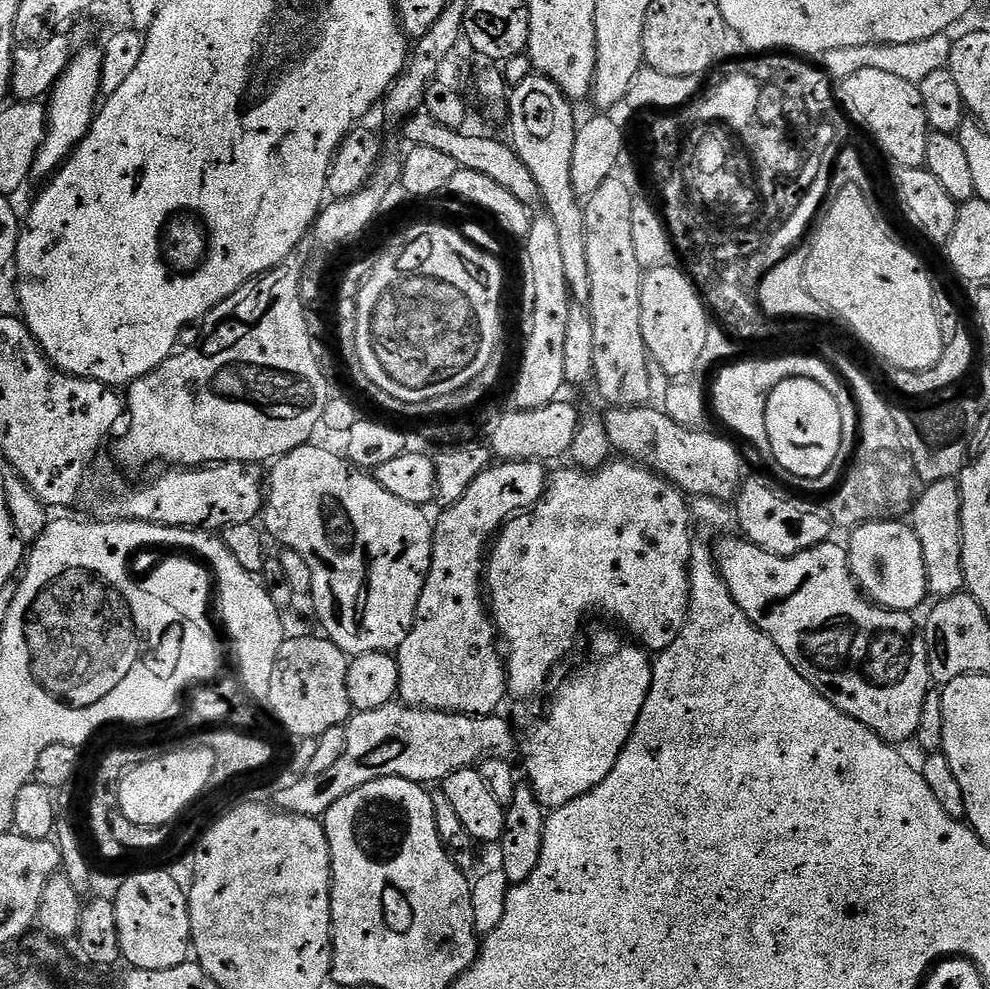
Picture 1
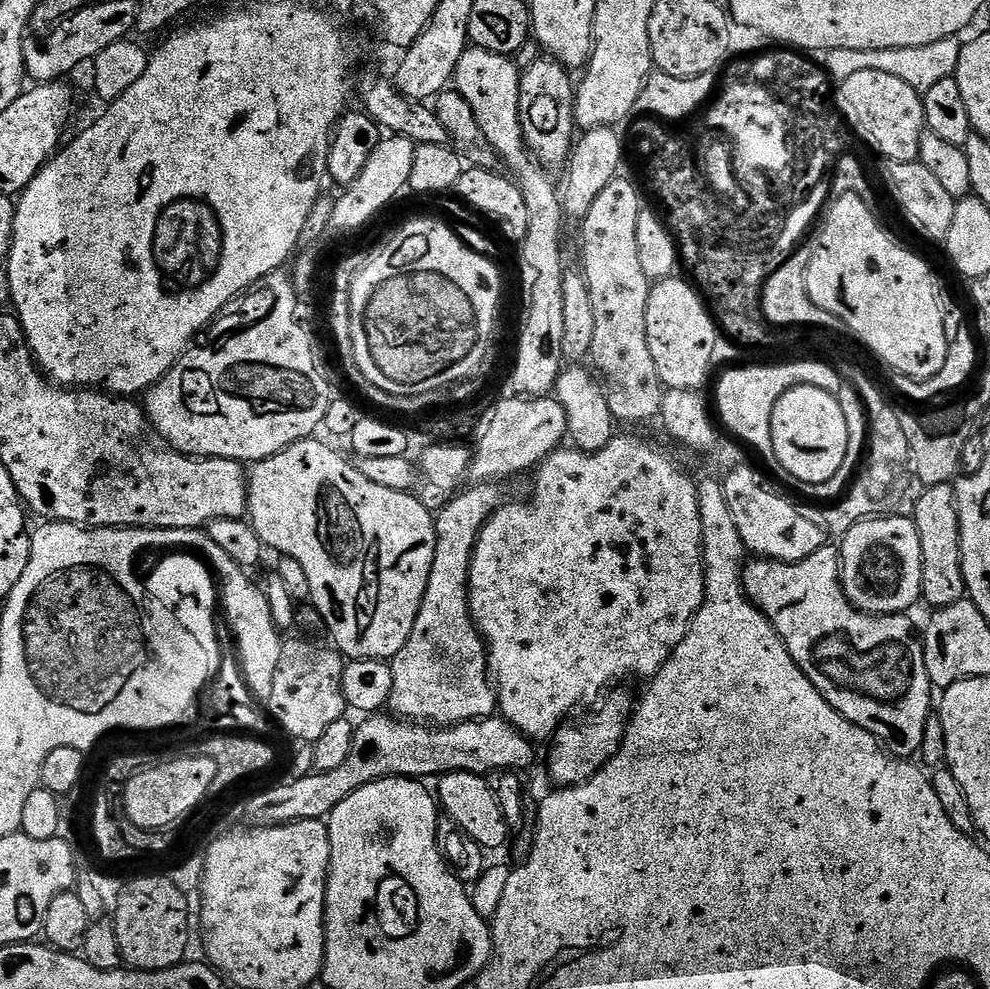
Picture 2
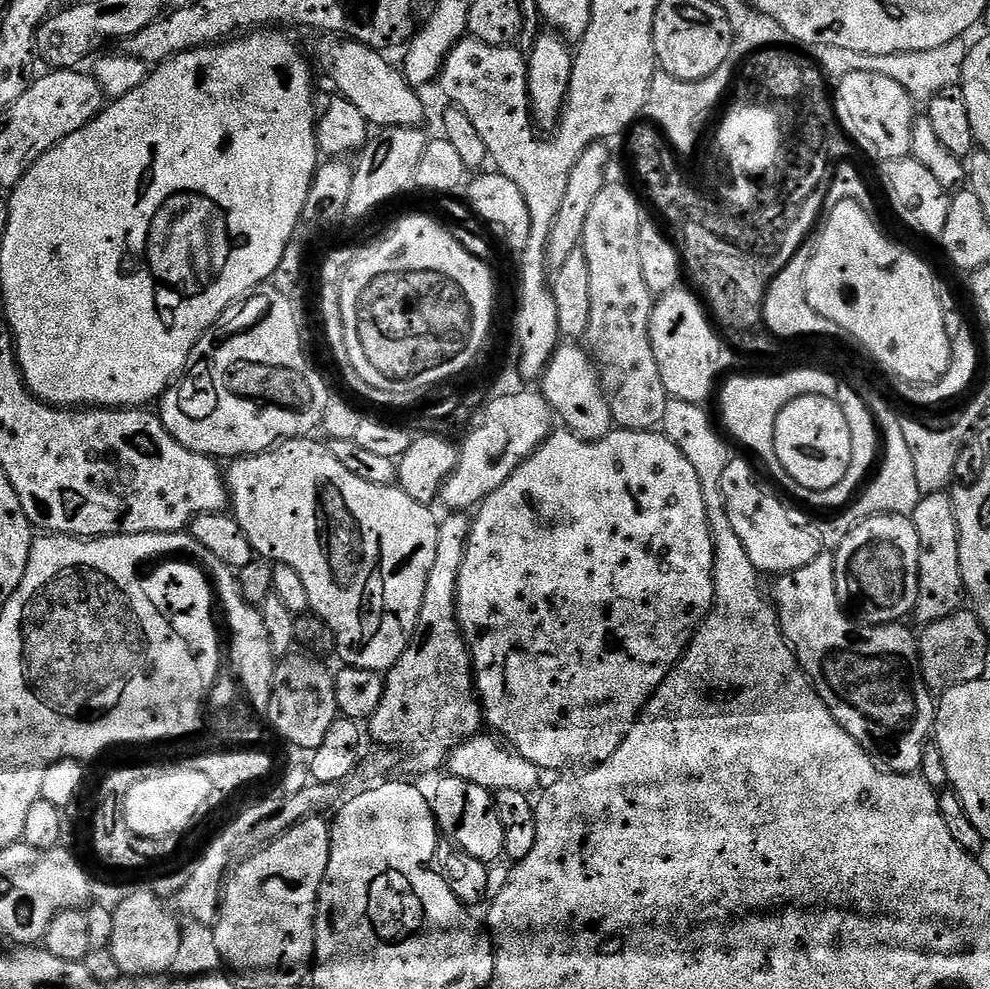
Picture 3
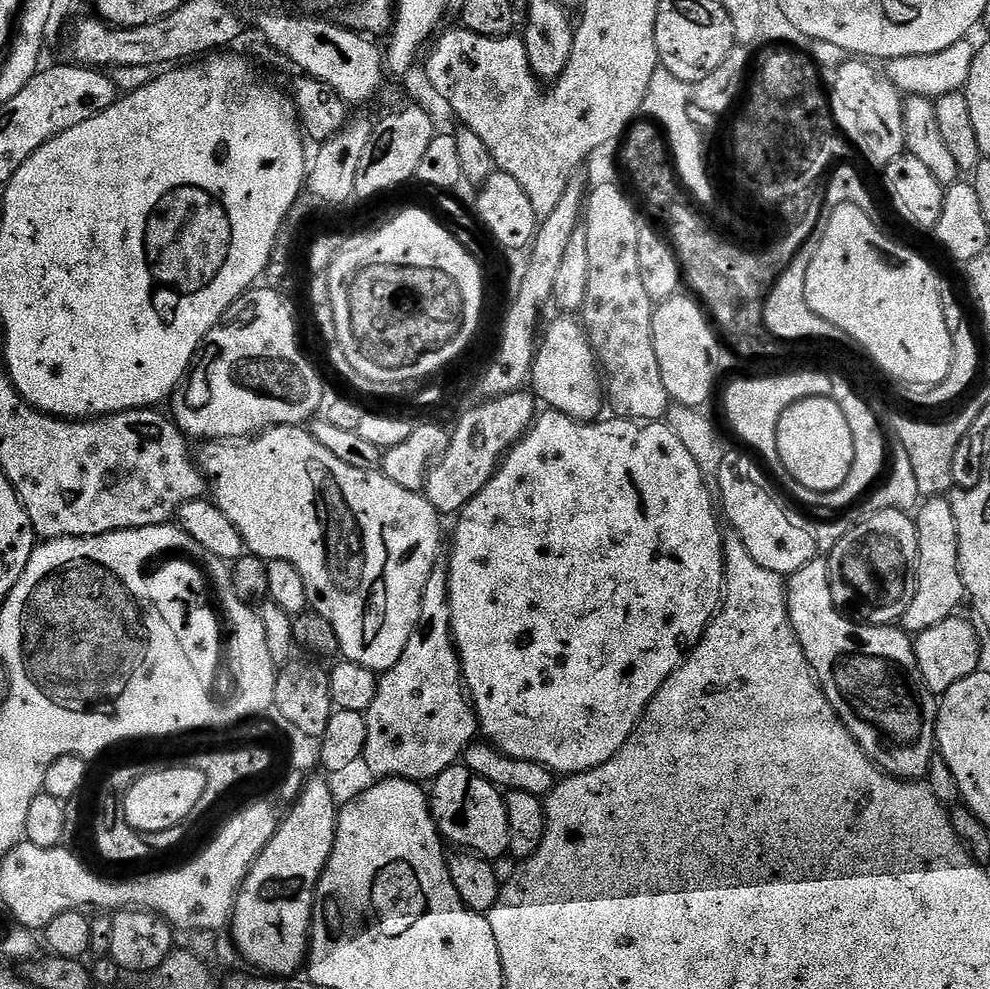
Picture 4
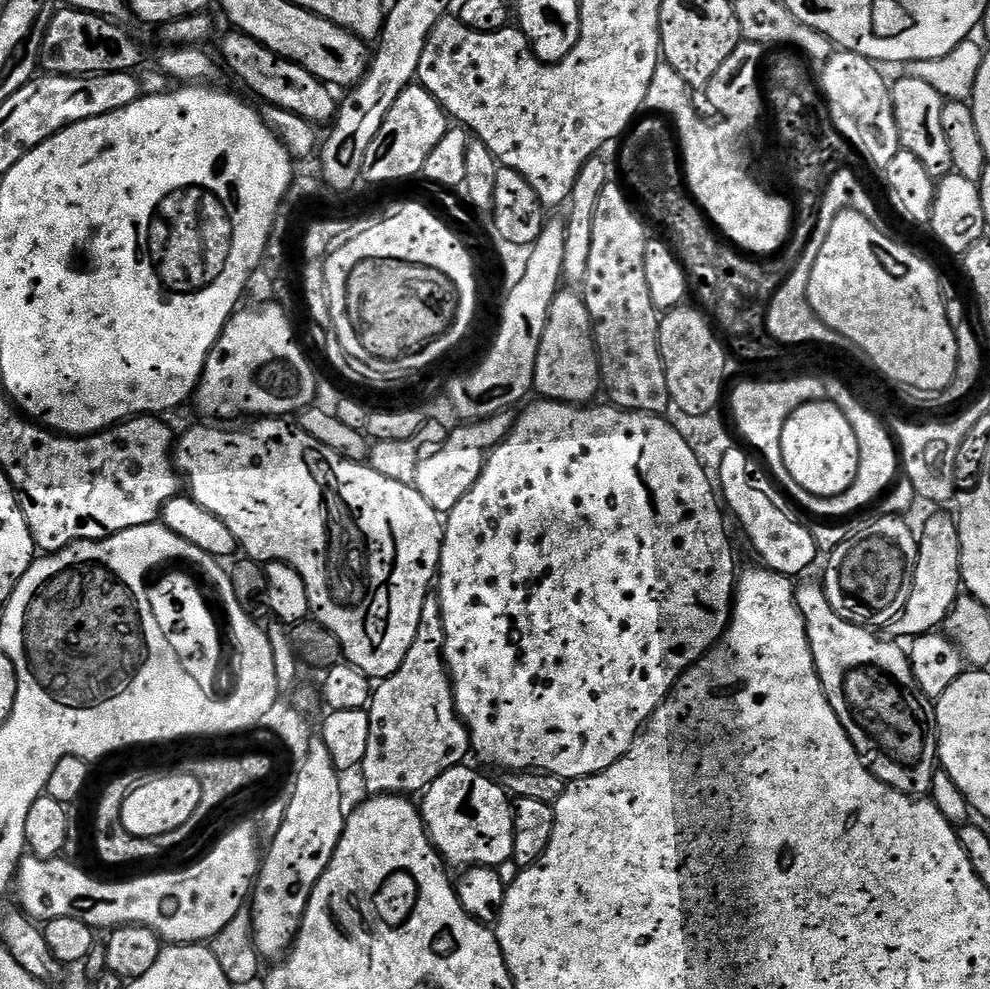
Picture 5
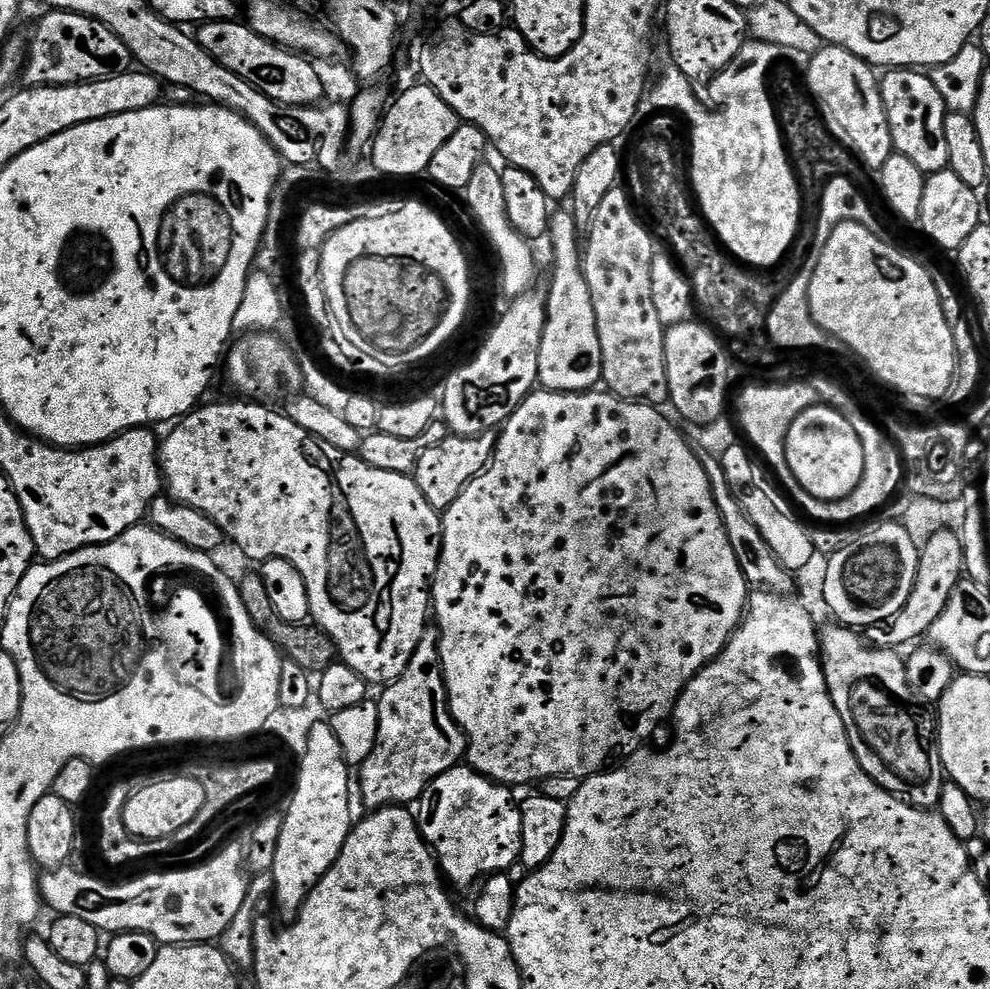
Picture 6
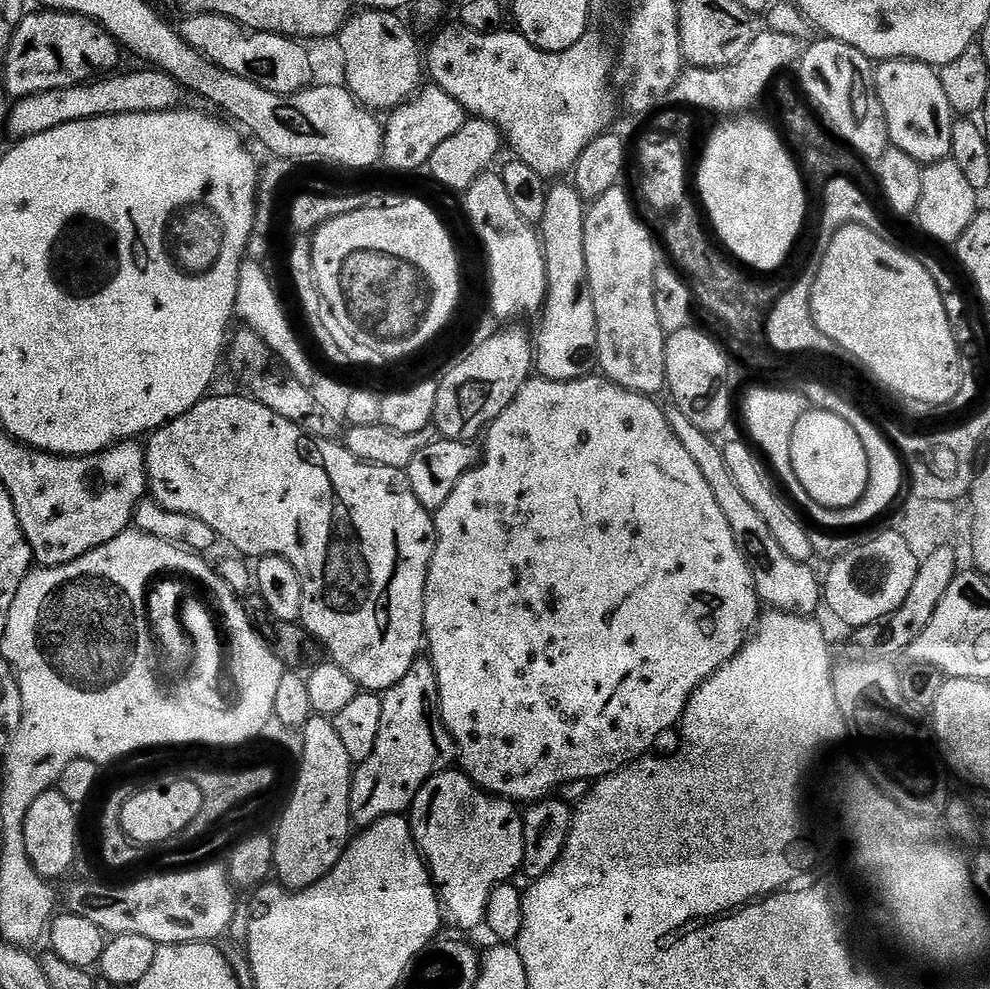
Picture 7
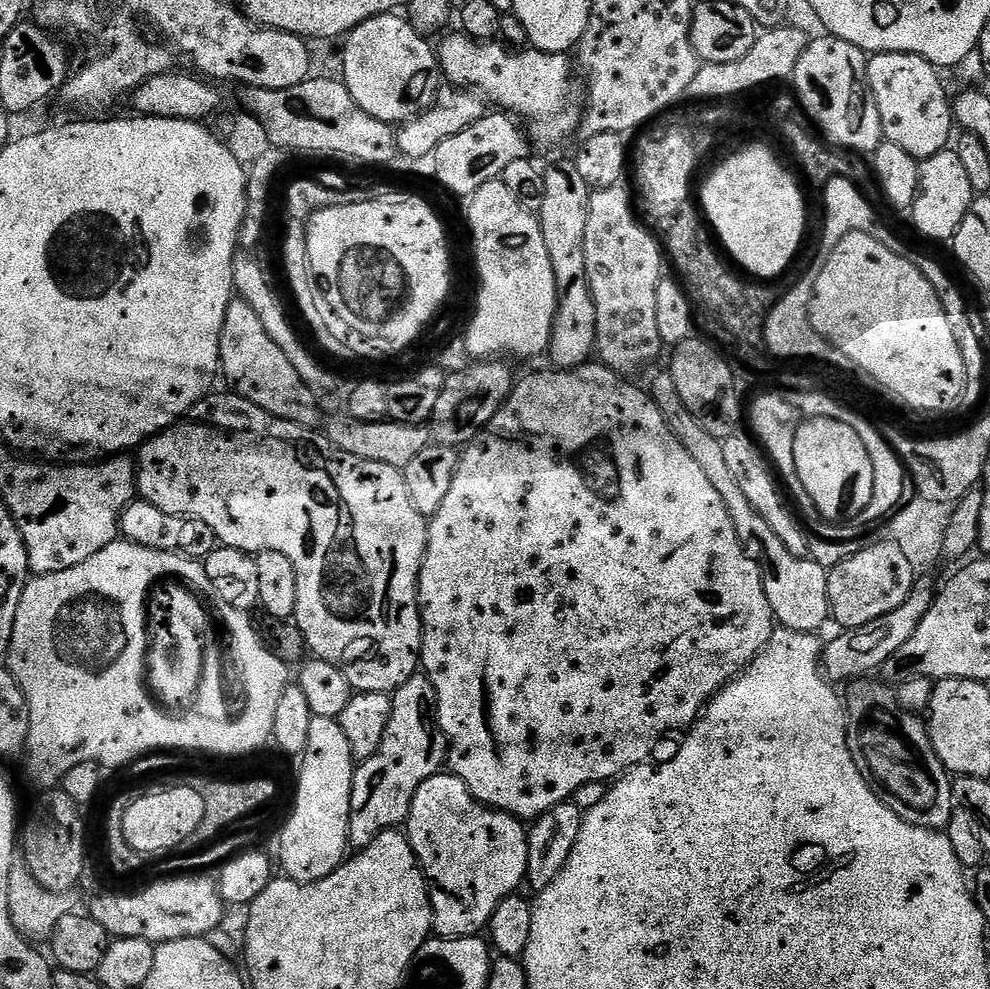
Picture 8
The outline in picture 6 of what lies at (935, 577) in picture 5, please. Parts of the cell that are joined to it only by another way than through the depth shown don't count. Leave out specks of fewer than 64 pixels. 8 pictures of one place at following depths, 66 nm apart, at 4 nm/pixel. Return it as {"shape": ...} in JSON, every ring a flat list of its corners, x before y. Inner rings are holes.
{"shape":[[949,528,941,529,926,542,924,547,920,548,918,574,906,606,902,606,902,610,898,610,898,614,887,621,886,627,877,626,867,629,868,643,874,648,900,650,903,649,903,644,915,645,919,641,916,640,919,636,927,637,930,626,934,626,942,610,946,610,946,602,950,602,950,594,954,594,954,586,958,586,965,572,964,542,961,533]]}

